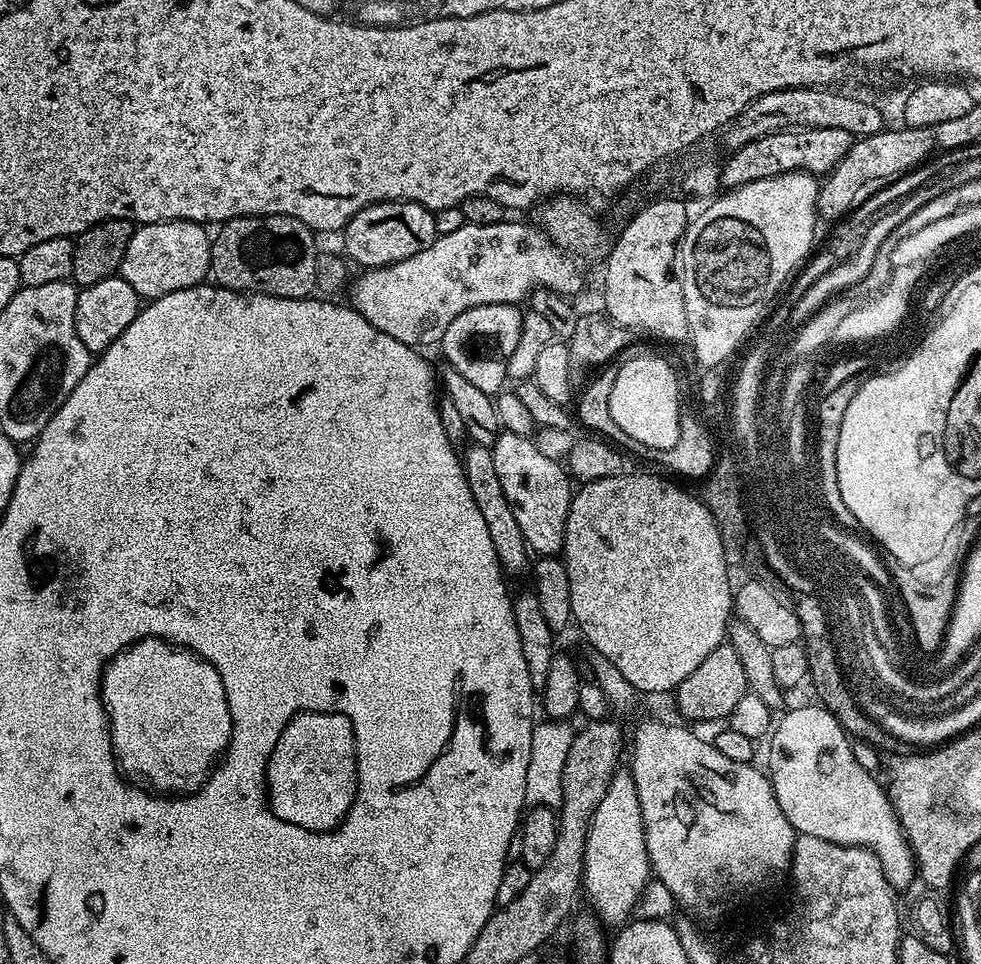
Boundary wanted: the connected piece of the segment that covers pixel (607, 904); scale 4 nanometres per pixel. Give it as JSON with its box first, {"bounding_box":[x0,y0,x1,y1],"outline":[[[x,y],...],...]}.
{"bounding_box":[582,771,674,926],"outline":[[[617,771],[602,802],[596,807],[596,813],[592,815],[592,822],[588,825],[588,840],[584,843],[582,892],[585,897],[588,895],[593,908],[591,911],[604,926],[623,925],[629,919],[628,911],[637,902],[639,895],[635,919],[668,920],[671,917],[672,908],[674,909],[672,895],[660,880],[650,879],[644,823],[631,771]]]}

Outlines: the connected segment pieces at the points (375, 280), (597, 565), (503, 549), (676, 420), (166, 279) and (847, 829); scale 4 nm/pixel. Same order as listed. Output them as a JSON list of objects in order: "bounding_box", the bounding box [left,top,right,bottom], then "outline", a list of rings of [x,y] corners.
[{"bounding_box":[347,222,583,345],"outline":[[[505,222],[494,226],[474,226],[465,224],[454,234],[437,236],[436,241],[426,250],[414,254],[397,264],[387,264],[381,268],[361,271],[360,277],[351,281],[347,289],[347,303],[366,322],[370,322],[382,334],[390,334],[403,344],[439,345],[446,334],[446,326],[466,310],[474,306],[487,304],[515,304],[527,301],[537,290],[557,292],[559,296],[575,297],[575,292],[583,286],[580,268],[565,249],[557,246],[556,241],[539,227],[531,228],[528,224]]]},{"bounding_box":[562,470,734,693],"outline":[[[622,470],[617,476],[607,476],[581,483],[575,489],[572,505],[566,518],[562,553],[570,578],[572,619],[575,627],[580,627],[584,631],[585,638],[593,644],[591,647],[606,658],[610,658],[610,662],[618,666],[618,674],[622,674],[622,678],[626,678],[626,682],[630,682],[630,686],[636,689],[637,693],[671,693],[680,685],[682,678],[687,678],[706,659],[706,654],[710,654],[710,650],[725,643],[728,626],[734,616],[734,584],[729,575],[728,552],[724,547],[723,538],[720,537],[719,526],[714,522],[710,510],[704,505],[699,495],[691,496],[686,489],[679,488],[675,484],[677,483],[675,479],[667,475],[664,477],[655,476],[652,472],[628,471]]]},{"bounding_box":[462,443,530,577],"outline":[[[469,443],[464,450],[462,463],[470,486],[470,494],[474,494],[474,503],[478,505],[478,511],[482,513],[482,519],[486,522],[490,539],[494,541],[498,562],[509,577],[516,576],[527,566],[530,549],[522,534],[522,526],[518,526],[518,518],[514,518],[514,510],[510,510],[510,502],[506,502],[506,494],[502,494],[502,482],[498,482],[498,474],[494,471],[491,447],[487,444]]]},{"bounding_box":[610,356,682,450],"outline":[[[632,356],[628,361],[623,361],[618,370],[618,379],[614,382],[614,391],[610,394],[610,414],[630,438],[634,438],[645,449],[659,450],[670,448],[679,440],[682,423],[680,416],[680,382],[681,377],[677,369],[667,364],[660,356]]]},{"bounding_box":[118,220,213,302],"outline":[[[163,220],[157,224],[142,224],[139,225],[133,231],[132,237],[130,238],[130,246],[126,246],[126,255],[122,257],[122,266],[120,267],[118,275],[120,275],[123,280],[130,282],[130,286],[134,286],[134,290],[140,295],[145,301],[151,302],[162,298],[166,294],[174,294],[174,290],[186,290],[187,288],[192,288],[196,284],[205,283],[209,279],[210,269],[212,267],[212,241],[213,237],[208,236],[209,229],[203,224],[195,224],[189,220]]]},{"bounding_box":[768,704,915,892],"outline":[[[814,704],[814,706],[800,706],[786,713],[781,720],[779,717],[773,732],[771,733],[769,742],[770,770],[768,769],[768,776],[772,781],[772,788],[775,791],[775,796],[778,798],[778,804],[782,807],[782,812],[786,814],[787,820],[790,821],[792,828],[795,828],[799,835],[822,838],[823,841],[830,841],[835,844],[854,845],[856,847],[866,848],[868,851],[873,851],[879,858],[879,864],[889,886],[895,891],[900,892],[900,890],[908,887],[912,880],[915,881],[915,856],[912,853],[912,848],[908,844],[907,836],[904,835],[900,820],[893,810],[892,801],[889,799],[885,787],[881,783],[880,785],[878,784],[876,780],[877,777],[859,765],[858,760],[854,757],[851,739],[831,711],[820,704]]]}]

